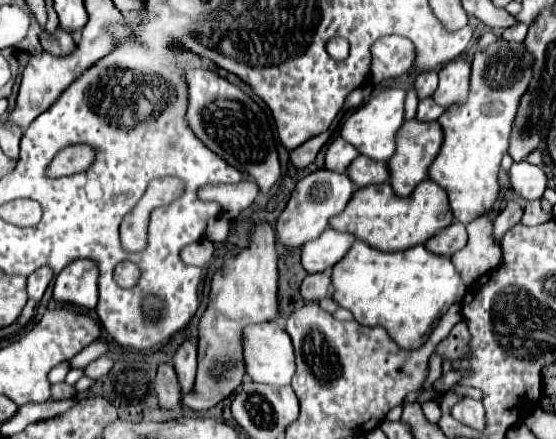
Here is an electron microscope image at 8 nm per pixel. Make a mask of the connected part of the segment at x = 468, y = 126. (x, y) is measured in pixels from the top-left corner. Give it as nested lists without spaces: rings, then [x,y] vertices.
[[[497,38],[487,48],[481,48],[475,52],[467,102],[453,104],[439,118],[441,126],[445,130],[445,144],[441,146],[441,154],[435,158],[435,164],[429,168],[429,178],[445,188],[449,202],[451,202],[451,210],[455,214],[455,220],[459,220],[463,224],[469,224],[471,220],[489,212],[493,202],[497,200],[497,192],[499,192],[497,174],[499,174],[501,158],[509,150],[511,128],[513,128],[513,122],[515,122],[515,116],[519,110],[521,96],[529,90],[529,84],[533,78],[533,64],[535,64],[535,56],[527,50],[525,42],[511,42],[505,38]]]

